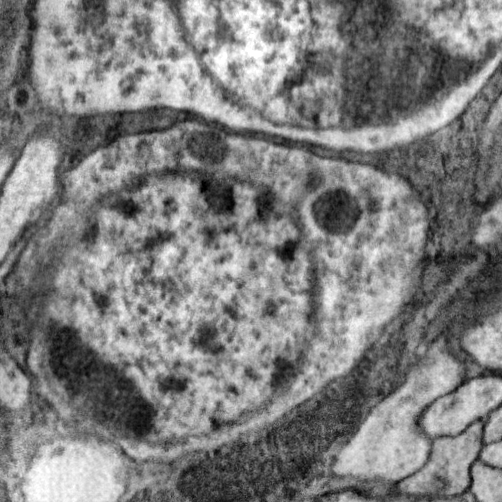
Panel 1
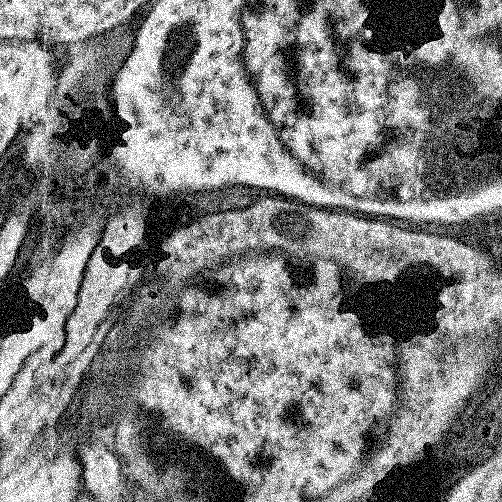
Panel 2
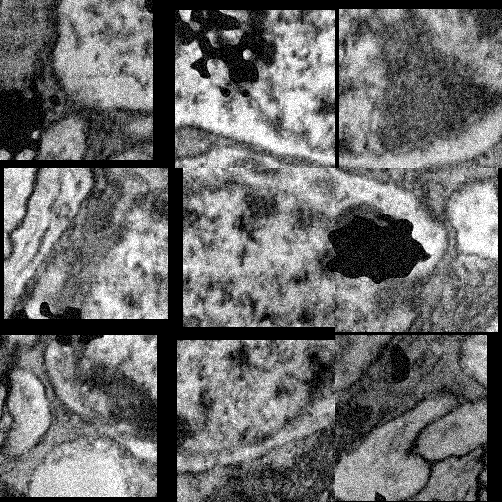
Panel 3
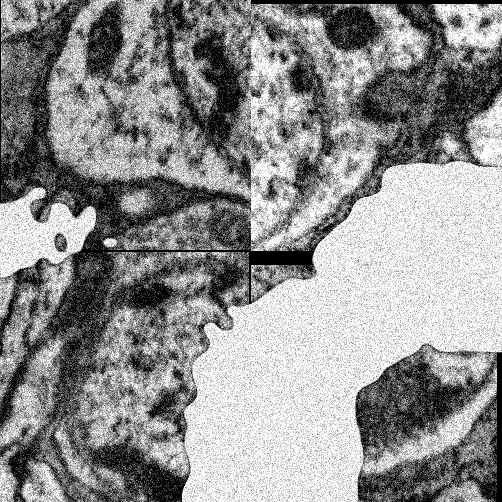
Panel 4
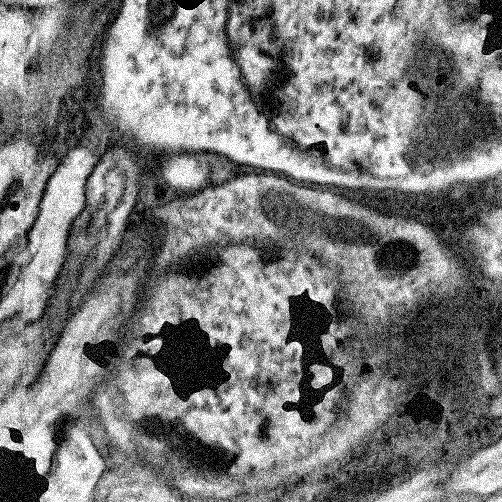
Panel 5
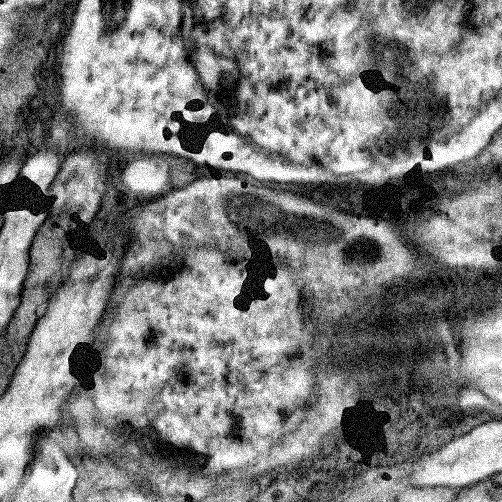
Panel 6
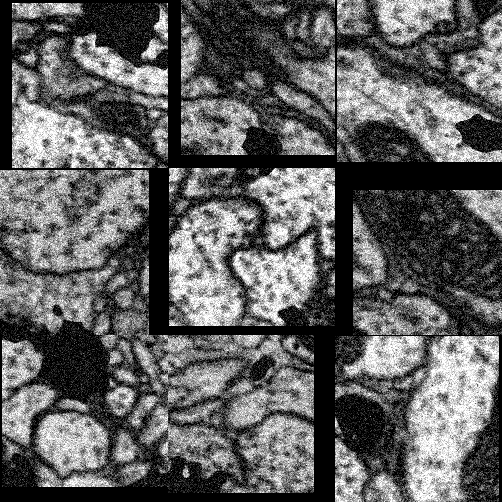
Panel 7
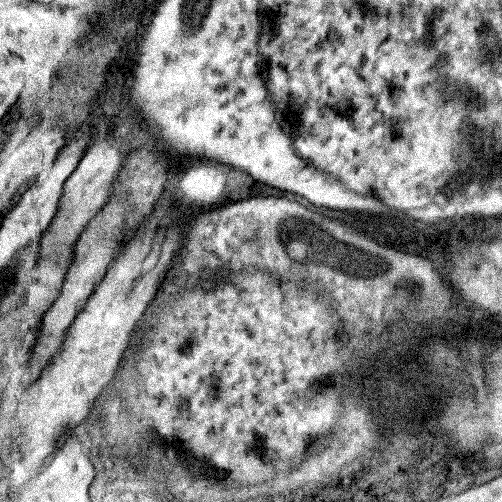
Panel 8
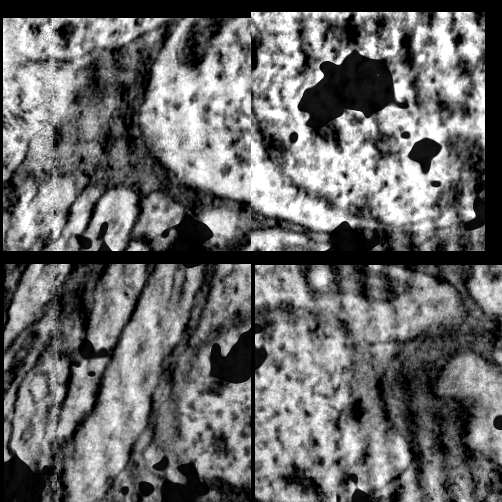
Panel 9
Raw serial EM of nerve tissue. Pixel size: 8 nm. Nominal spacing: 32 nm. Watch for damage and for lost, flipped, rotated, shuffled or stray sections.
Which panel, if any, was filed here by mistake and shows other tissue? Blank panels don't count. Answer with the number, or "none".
7

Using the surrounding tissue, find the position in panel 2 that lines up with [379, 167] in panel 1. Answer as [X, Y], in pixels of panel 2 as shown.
[461, 238]

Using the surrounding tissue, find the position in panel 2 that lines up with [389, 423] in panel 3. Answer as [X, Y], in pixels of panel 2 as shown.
[471, 477]

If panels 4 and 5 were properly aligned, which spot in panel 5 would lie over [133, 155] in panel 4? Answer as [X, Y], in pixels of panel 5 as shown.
[183, 126]

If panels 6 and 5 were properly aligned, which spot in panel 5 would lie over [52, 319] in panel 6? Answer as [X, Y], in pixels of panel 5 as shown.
[85, 310]

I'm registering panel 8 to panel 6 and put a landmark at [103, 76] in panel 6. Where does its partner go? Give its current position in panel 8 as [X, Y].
[173, 81]

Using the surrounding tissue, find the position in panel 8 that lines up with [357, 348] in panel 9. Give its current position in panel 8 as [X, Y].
[329, 322]

